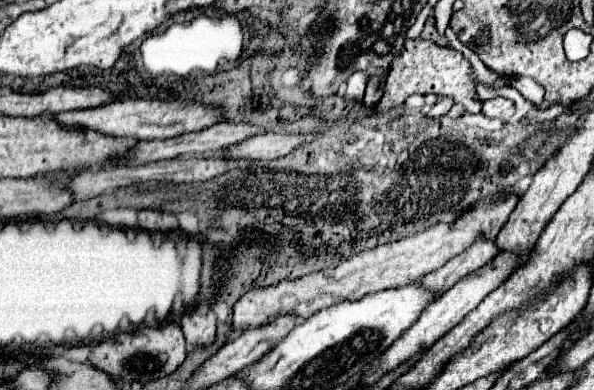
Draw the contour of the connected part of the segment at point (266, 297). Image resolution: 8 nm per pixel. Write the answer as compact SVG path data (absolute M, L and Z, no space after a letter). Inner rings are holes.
M510 196L506 200L486 198L482 200L482 204L476 204L470 212L460 216L454 224L436 224L424 232L402 238L394 244L360 252L332 270L320 270L292 282L280 282L276 286L268 286L262 290L250 290L234 304L232 332L242 332L246 328L260 328L260 324L266 324L268 320L276 320L276 316L284 316L284 314L310 318L316 314L316 310L330 308L332 304L340 304L344 300L360 300L368 292L376 292L384 288L400 288L400 284L412 284L412 280L420 280L424 274L444 266L446 260L456 256L456 252L468 248L468 244L472 244L476 236L488 236L488 240L494 240L500 228L504 226L504 222L508 220L510 212L514 210L516 202L518 196Z

